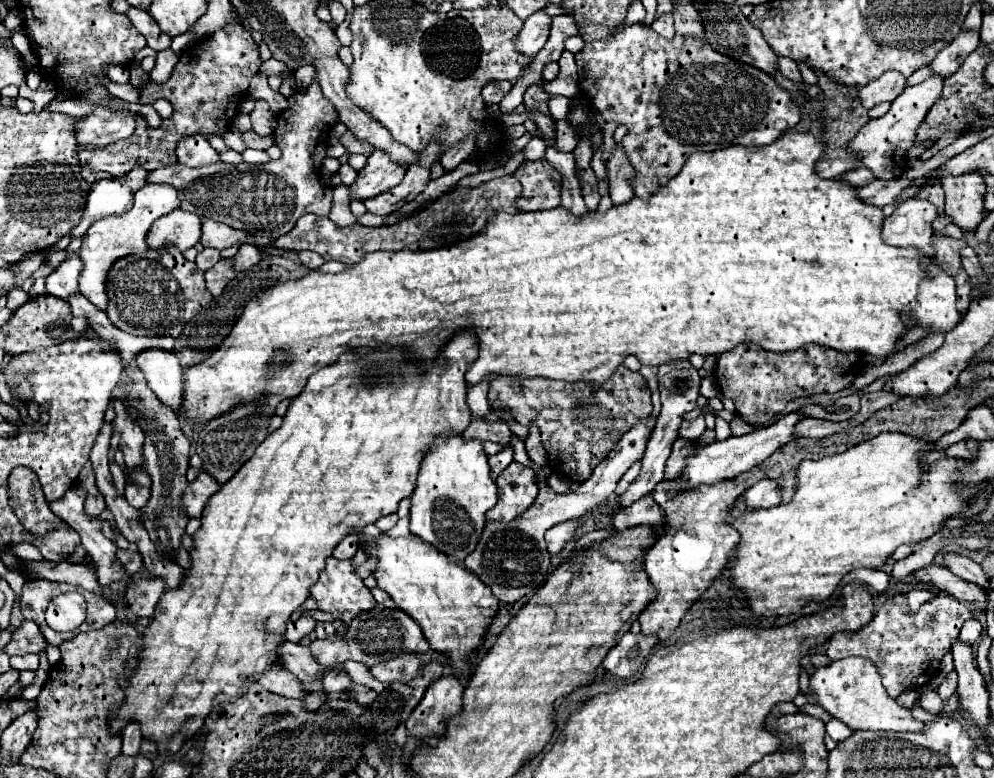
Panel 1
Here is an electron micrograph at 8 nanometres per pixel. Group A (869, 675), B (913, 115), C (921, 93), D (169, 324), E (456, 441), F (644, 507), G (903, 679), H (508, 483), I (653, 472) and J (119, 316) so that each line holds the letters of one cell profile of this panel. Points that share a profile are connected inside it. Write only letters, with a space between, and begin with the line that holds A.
A
B C
D J
E
F
G
H
I

